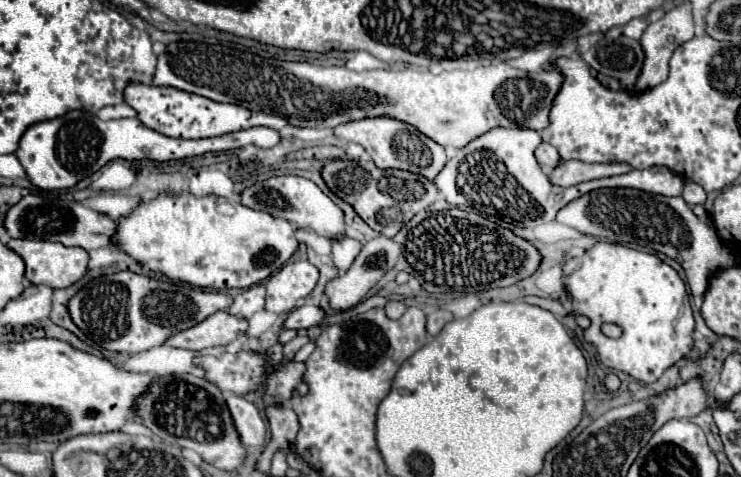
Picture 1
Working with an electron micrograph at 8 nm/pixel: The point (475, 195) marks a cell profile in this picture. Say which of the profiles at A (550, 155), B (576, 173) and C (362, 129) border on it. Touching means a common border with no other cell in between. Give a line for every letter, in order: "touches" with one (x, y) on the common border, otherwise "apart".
A: touches (536, 160)
B: touches (584, 180)
C: touches (441, 168)

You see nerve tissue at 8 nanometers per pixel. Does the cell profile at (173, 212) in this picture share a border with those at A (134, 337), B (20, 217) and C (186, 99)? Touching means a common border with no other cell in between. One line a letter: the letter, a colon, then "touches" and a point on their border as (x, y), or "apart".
A: touches (185, 282)
B: touches (113, 234)
C: apart

